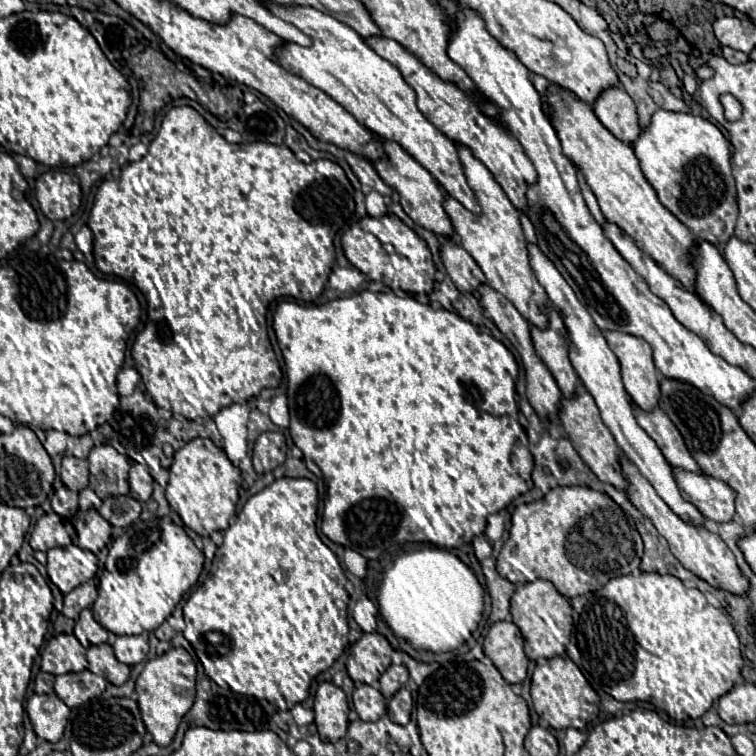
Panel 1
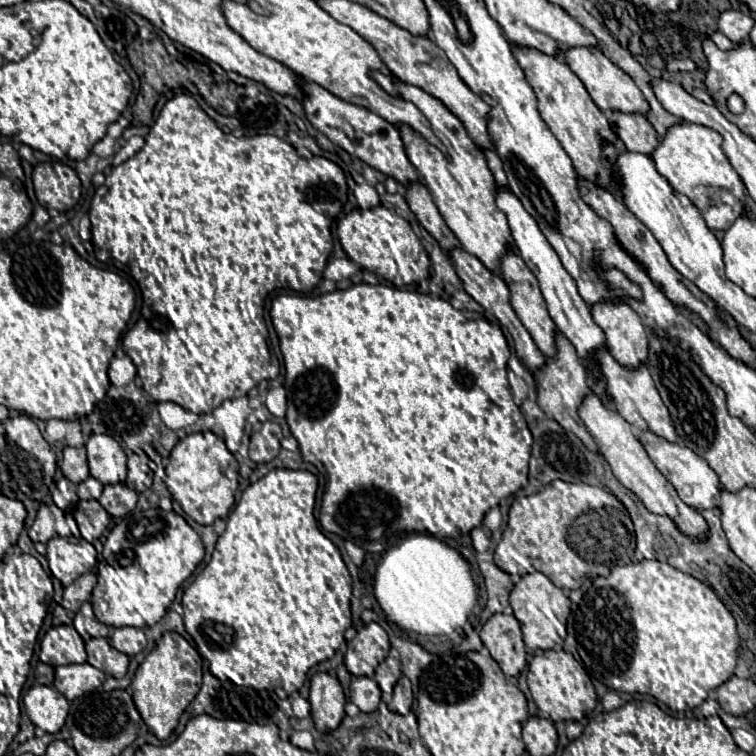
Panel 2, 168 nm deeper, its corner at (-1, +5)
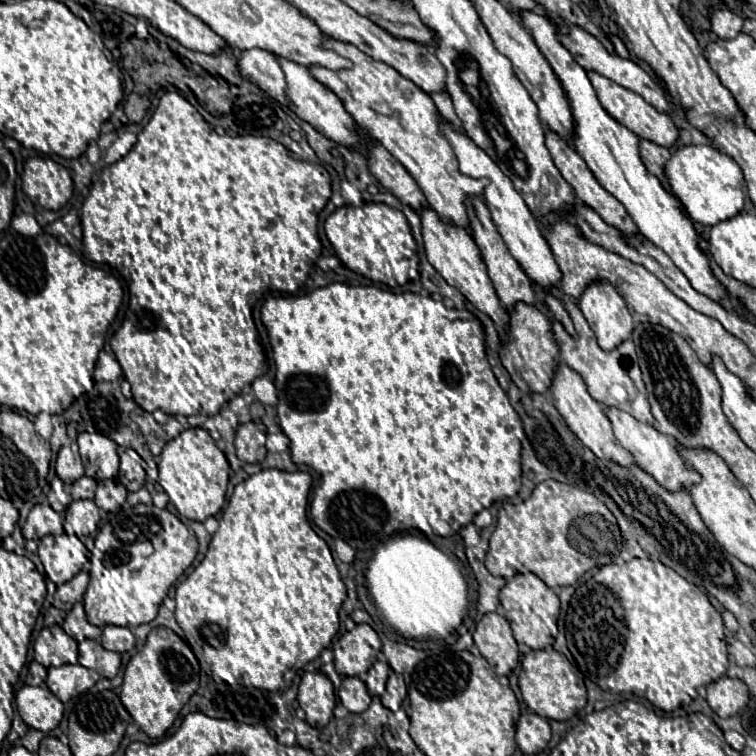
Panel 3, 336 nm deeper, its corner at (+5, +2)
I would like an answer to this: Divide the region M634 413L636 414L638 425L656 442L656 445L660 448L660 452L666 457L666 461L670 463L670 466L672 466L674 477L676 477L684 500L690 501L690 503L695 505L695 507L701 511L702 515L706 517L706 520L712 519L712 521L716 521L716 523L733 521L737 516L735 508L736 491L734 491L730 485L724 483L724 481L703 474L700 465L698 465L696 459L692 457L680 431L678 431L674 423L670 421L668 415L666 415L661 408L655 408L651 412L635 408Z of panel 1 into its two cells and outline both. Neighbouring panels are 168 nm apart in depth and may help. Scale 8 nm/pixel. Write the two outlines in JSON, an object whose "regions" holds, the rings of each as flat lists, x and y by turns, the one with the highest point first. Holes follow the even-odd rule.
{"regions":[[[635,408,634,413,636,414,638,425,656,442,660,452,666,457,666,461,670,463,672,468,703,474,700,465,692,457,680,431,661,408,655,408,651,412]],[[673,468,674,477,684,500,690,501,702,515,716,523,730,522,737,516,736,491,710,475,696,474]]]}

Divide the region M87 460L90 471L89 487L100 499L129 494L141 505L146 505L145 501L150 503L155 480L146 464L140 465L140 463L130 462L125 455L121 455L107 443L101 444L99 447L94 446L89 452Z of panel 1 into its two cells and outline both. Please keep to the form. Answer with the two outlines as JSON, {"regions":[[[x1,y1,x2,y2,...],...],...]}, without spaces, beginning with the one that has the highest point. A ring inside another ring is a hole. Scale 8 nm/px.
{"regions":[[[107,443,94,446,87,456,90,471,89,487,106,499,129,494,129,470,131,462]],[[131,462,129,470,129,495,136,499,141,505,146,505,145,501,150,503,152,489,155,483,154,478,149,472,147,465]]]}

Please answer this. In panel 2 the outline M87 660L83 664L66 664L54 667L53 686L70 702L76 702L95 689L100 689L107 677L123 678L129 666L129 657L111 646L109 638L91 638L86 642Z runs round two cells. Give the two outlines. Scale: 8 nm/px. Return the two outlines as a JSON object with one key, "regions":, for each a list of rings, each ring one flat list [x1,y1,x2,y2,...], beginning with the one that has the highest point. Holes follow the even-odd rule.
{"regions":[[[91,638,86,642,87,662,105,672,107,677,123,678,129,666,129,657,111,646,109,638]],[[87,661,54,667,53,686,70,702,76,702,95,689,100,689,107,675]]]}

